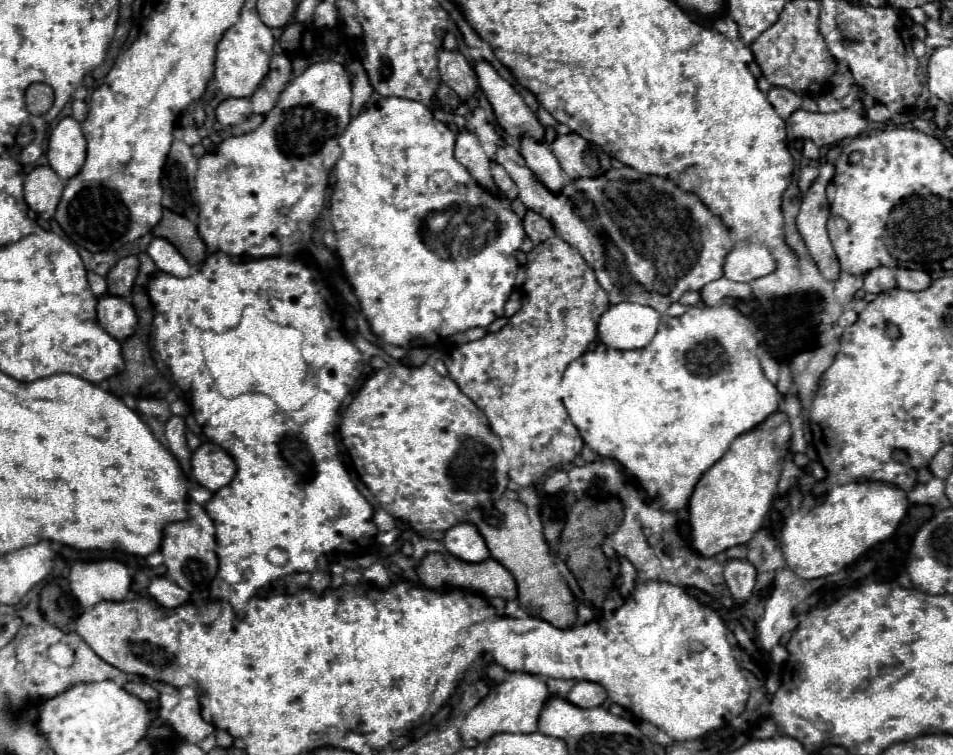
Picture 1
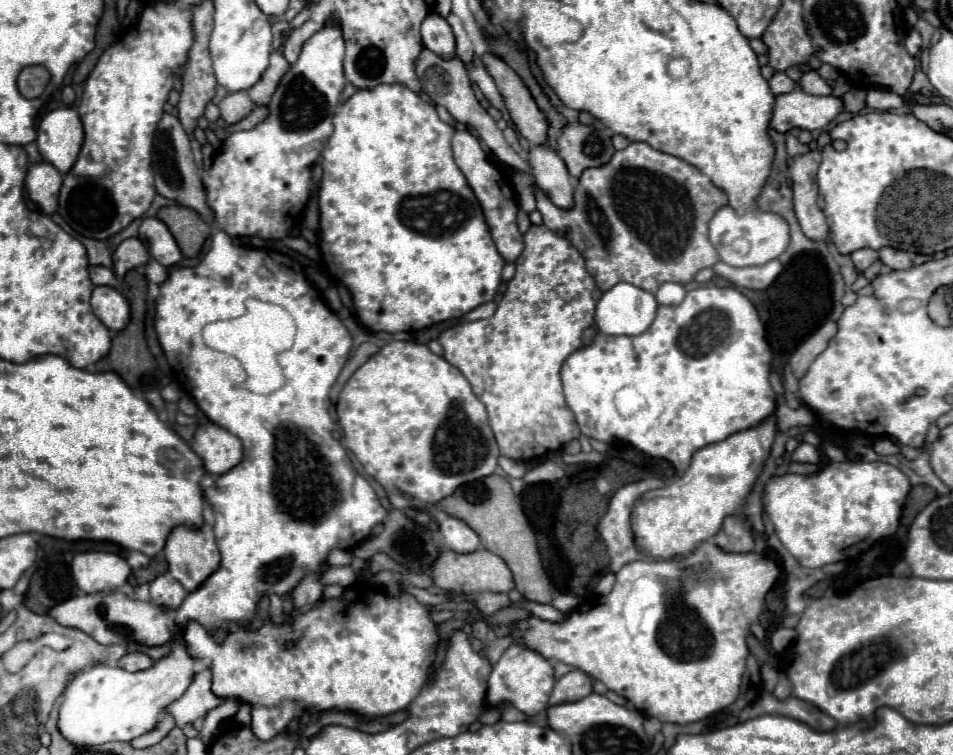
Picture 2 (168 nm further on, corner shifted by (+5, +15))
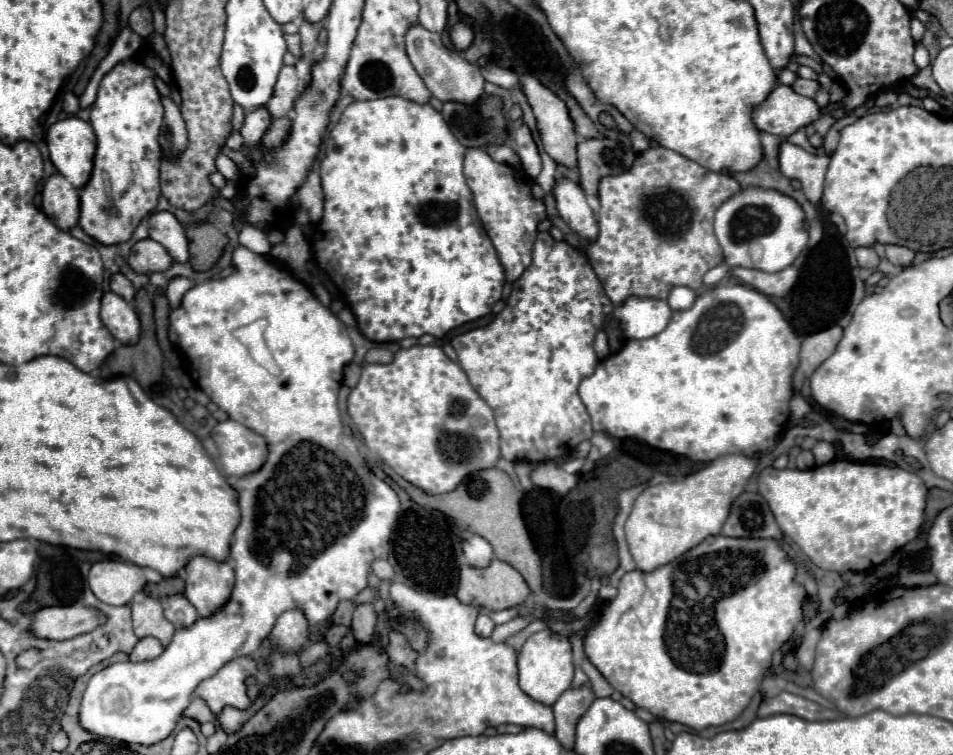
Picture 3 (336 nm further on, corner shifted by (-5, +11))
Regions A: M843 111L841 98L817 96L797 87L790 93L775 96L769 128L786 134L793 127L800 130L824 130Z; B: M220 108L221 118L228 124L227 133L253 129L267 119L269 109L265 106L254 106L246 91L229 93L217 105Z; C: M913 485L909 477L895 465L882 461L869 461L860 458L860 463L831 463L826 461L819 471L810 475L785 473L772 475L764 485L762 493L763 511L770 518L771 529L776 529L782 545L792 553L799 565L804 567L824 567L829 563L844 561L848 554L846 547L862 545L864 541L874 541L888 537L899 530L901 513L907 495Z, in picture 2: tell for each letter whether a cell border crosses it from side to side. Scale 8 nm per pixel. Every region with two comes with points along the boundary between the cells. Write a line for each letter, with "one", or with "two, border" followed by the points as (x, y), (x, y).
A: one
B: two, border (254, 106), (245, 117), (238, 122), (228, 125)
C: one

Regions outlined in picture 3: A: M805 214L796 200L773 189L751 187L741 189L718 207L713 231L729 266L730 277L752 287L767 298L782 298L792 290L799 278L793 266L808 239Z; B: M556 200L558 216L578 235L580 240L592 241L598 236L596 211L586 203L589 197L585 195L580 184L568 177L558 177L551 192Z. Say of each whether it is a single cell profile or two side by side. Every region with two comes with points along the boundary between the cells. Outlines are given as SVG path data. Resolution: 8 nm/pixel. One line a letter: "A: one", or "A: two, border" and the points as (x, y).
A: two, border (792, 265), (775, 272), (743, 266), (729, 268)
B: one

